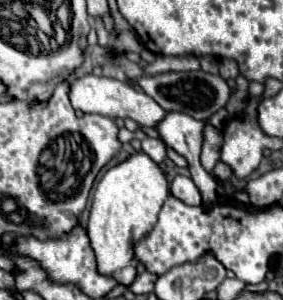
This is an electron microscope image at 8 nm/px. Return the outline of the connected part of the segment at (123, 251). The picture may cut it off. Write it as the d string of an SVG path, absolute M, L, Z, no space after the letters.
M135 152L127 160L109 168L97 184L93 196L93 208L87 222L91 246L97 256L97 268L101 274L113 276L119 284L133 284L133 244L153 228L163 202L169 196L169 182L165 172L145 152Z

